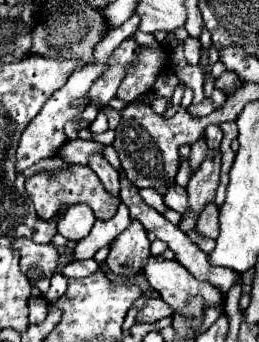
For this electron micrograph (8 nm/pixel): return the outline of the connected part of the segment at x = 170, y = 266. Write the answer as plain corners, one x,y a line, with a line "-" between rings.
151,256
145,264
143,274
147,276
151,288
157,290
173,308
173,314
183,312
183,316
187,316
185,304
191,296
203,296
205,308
219,308
225,302
225,296
219,296
219,288
211,288
211,284
199,282
175,260
161,260
157,256

